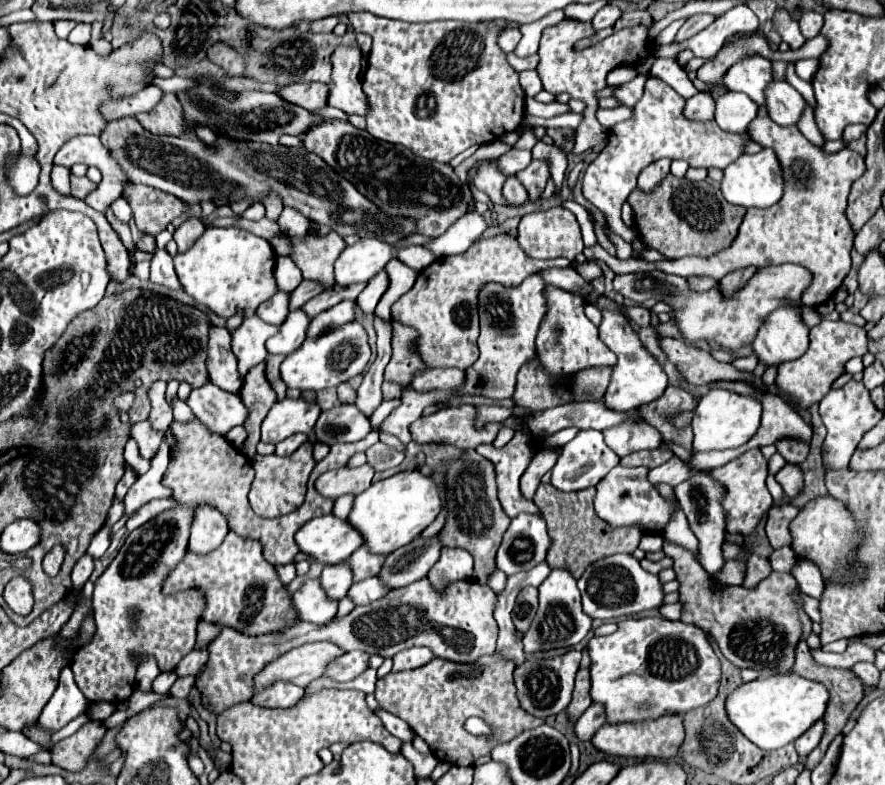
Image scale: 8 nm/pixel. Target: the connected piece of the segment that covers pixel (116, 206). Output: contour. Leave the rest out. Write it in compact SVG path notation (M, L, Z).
M117 198L117 200L111 204L111 210L113 210L113 214L115 214L117 220L129 224L129 220L131 220L131 208L127 206L127 200L125 200L125 198Z

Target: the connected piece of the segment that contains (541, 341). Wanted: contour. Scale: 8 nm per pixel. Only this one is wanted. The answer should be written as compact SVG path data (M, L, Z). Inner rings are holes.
M545 286L545 300L547 300L547 314L541 320L539 334L537 334L539 358L521 367L513 394L513 400L517 406L529 408L532 412L572 402L567 384L577 370L587 366L615 364L615 354L599 340L597 326L583 312L587 304L583 296L563 292L563 288Z

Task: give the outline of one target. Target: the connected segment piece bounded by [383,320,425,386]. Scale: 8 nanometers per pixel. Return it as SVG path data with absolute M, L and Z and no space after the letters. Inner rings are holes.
M393 320L393 356L383 374L387 382L395 382L399 386L411 384L411 376L425 366L421 358L409 350L409 342L413 338L415 338L413 328L405 328Z

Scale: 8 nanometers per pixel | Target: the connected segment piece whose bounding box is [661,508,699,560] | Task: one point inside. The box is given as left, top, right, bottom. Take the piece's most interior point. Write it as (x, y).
(677, 532)

